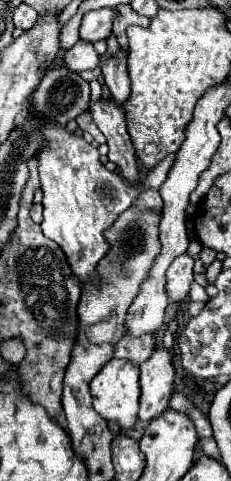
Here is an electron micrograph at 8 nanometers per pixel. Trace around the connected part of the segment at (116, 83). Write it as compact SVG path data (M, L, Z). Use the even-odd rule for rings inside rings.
M119 51L115 53L103 67L103 77L105 83L111 91L113 101L123 109L125 101L129 99L129 75L127 75L127 61L125 61L125 53Z

